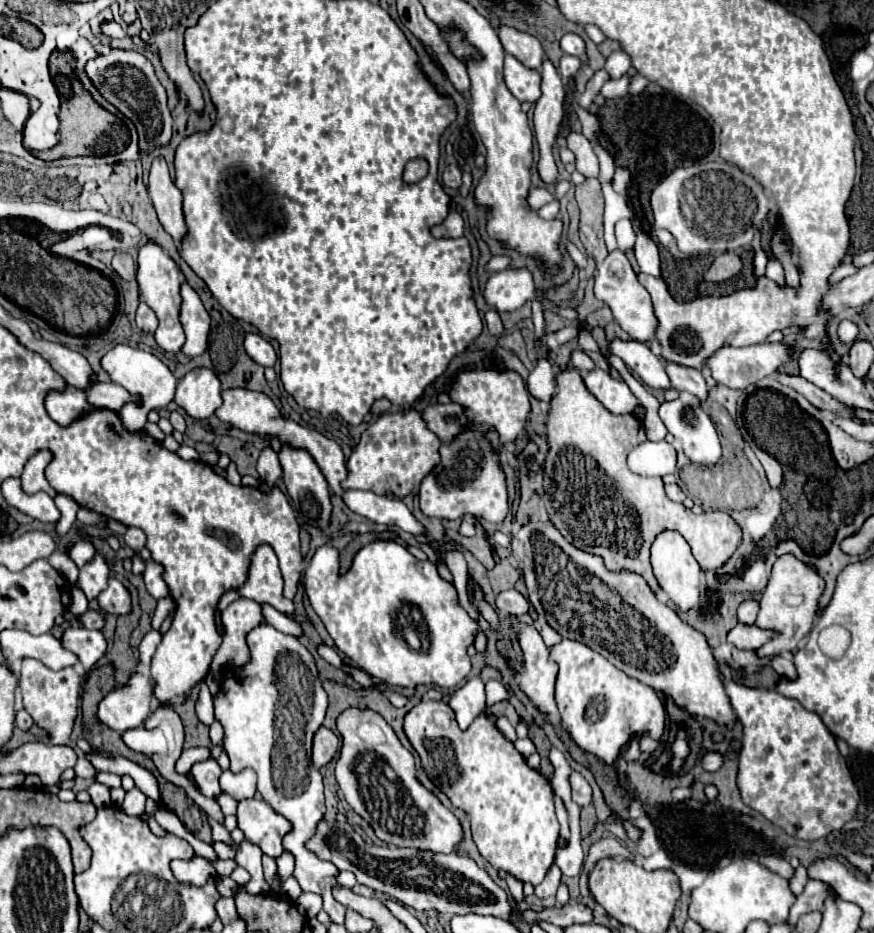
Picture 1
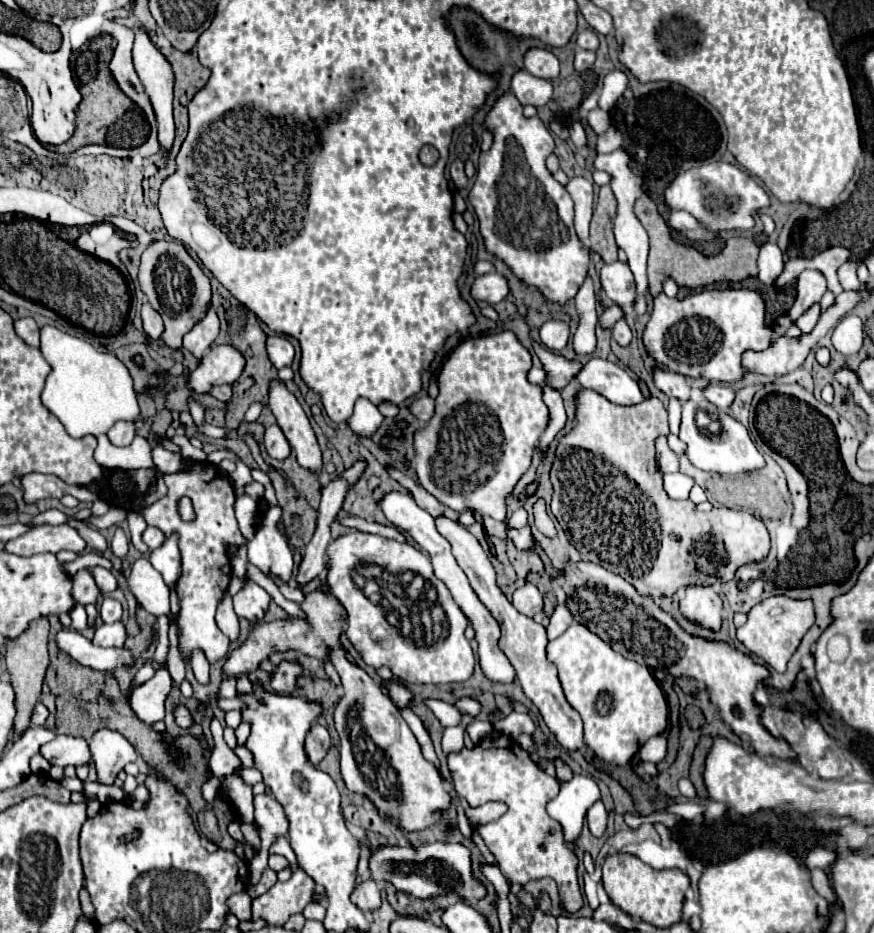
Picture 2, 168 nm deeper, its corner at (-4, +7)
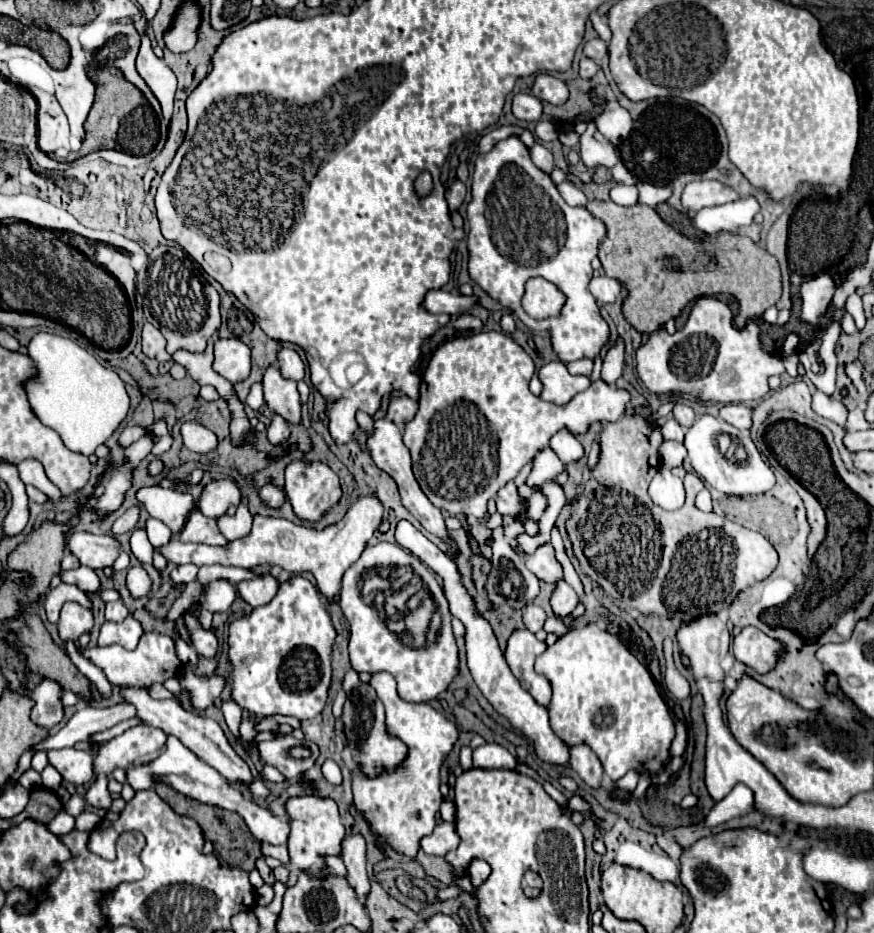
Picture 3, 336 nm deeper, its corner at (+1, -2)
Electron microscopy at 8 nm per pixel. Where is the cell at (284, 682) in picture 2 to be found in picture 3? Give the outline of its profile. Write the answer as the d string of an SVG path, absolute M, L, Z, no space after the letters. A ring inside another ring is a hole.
M291 576L271 602L229 624L231 700L255 716L281 714L299 720L319 716L329 696L335 638L337 630L317 588L303 576Z

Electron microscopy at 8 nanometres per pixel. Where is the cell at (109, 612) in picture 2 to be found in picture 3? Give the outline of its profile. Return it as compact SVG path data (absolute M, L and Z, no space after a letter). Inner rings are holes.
M119 600L119 602L109 602L109 604L105 606L105 618L107 618L107 620L123 622L127 616L129 616L129 610L127 610L127 606L123 604L123 600Z

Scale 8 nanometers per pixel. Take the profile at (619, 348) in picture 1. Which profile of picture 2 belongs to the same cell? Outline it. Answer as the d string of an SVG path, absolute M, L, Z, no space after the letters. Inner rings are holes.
M656 365L652 369L652 379L654 379L654 385L668 397L678 397L680 401L686 401L690 397L688 379L676 371L668 371L668 369Z

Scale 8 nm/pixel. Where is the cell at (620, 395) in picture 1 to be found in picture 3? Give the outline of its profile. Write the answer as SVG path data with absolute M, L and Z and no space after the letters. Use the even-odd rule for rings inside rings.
M473 332L467 336L457 336L441 344L423 374L419 390L419 408L413 420L405 424L403 442L413 458L413 474L425 492L425 496L437 506L447 510L451 516L487 516L487 502L513 480L519 470L533 460L533 456L545 448L553 434L559 430L569 430L573 436L585 434L595 422L615 422L625 414L629 392L609 386L603 380L591 384L587 392L581 392L565 406L545 402L531 394L529 382L535 374L535 364L531 356L503 332Z

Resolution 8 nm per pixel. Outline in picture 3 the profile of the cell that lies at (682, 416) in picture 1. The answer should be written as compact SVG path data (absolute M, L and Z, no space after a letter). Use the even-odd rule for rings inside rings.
M701 416L697 418L697 422L687 430L685 434L685 448L689 452L689 460L691 460L691 466L695 468L695 472L711 486L715 486L717 490L723 490L725 494L729 496L751 496L751 494L763 494L767 490L771 490L775 486L775 474L771 470L771 466L761 458L757 446L743 438L743 434L733 428L731 424L727 424L725 420L721 418L715 418L715 416ZM717 434L729 434L729 436L735 436L743 442L745 450L747 450L747 460L741 462L741 464L733 464L729 462L721 452L719 452L719 446L717 446Z

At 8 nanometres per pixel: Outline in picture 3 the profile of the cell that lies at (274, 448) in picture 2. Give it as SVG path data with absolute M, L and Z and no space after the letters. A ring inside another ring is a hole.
M273 416L273 422L269 426L269 442L275 446L283 446L291 434L291 424L283 416Z

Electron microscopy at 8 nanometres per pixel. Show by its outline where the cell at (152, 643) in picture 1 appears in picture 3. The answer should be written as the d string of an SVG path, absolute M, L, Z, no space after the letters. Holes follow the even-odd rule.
M121 702L111 708L85 706L57 734L51 734L45 742L33 746L33 750L55 750L55 748L73 746L77 742L85 742L93 734L103 732L133 716L135 716L135 708L131 708L131 704L127 702Z

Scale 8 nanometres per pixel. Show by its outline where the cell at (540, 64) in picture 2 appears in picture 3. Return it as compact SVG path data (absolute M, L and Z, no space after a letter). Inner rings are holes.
M539 74L533 84L533 96L537 96L541 102L561 106L569 100L569 90L565 82L561 82L559 78L549 76L549 74Z

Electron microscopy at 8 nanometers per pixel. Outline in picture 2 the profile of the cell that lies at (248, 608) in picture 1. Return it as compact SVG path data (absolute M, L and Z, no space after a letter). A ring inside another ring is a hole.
M248 581L234 595L234 611L238 617L244 617L250 623L258 623L264 619L270 605L270 595L258 587L254 581Z

